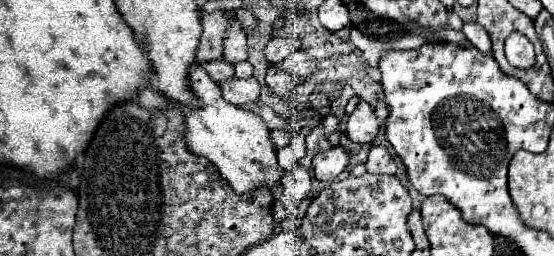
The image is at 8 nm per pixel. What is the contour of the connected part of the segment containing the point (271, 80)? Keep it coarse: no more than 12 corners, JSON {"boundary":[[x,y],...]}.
{"boundary":[[275,67],[267,69],[265,83],[273,95],[287,95],[293,77]]}

